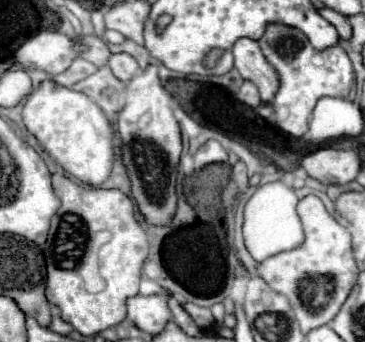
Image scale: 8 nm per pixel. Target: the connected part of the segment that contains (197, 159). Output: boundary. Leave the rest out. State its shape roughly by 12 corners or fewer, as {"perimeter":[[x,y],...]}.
{"perimeter":[[210,139],[196,151],[194,169],[228,161],[226,149]]}

